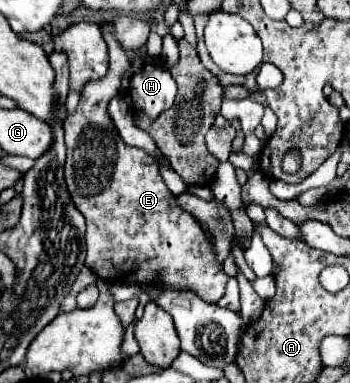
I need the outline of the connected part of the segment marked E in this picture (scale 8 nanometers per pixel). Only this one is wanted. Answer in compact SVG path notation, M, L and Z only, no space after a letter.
M103 21L100 27L108 46L109 72L105 78L87 84L87 88L81 92L81 102L77 110L65 120L65 182L73 204L87 220L87 268L93 270L97 278L111 284L187 288L199 294L205 302L215 304L223 298L229 276L223 272L223 262L217 258L213 242L209 240L203 226L189 212L175 204L175 194L161 178L159 162L145 150L127 146L107 114L107 104L115 94L119 94L121 78L131 68L131 62L123 48L117 44L110 22Z

